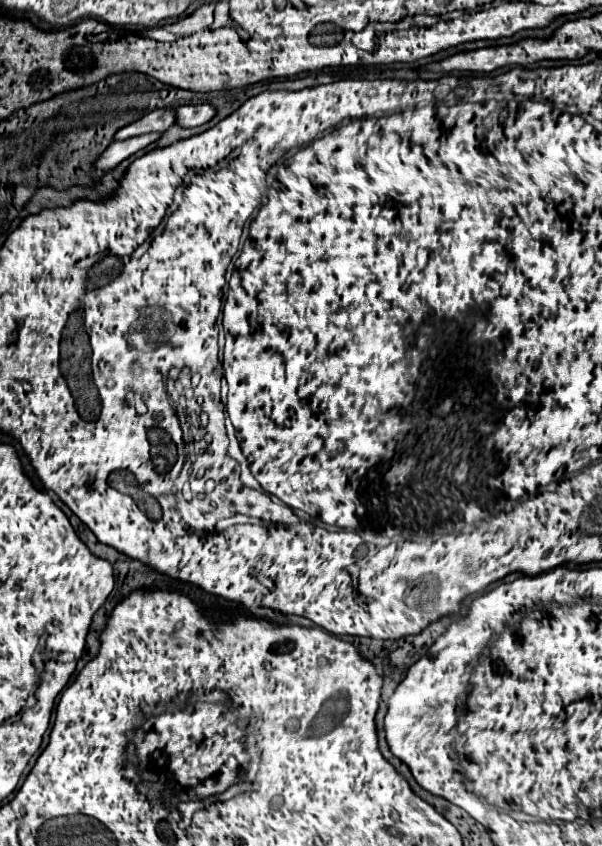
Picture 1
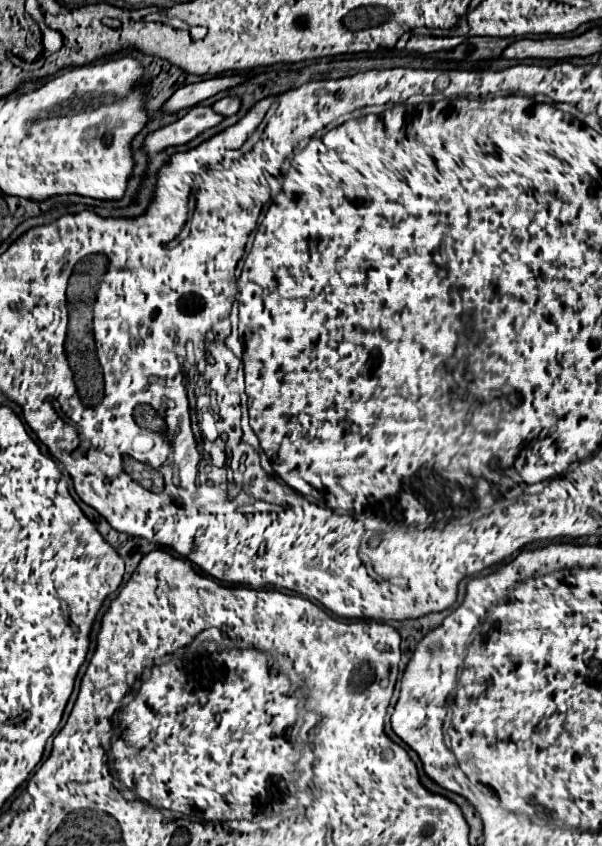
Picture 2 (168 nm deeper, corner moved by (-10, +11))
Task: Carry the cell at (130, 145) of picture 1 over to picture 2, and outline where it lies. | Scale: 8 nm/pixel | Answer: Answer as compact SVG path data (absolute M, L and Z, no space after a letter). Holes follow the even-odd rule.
M194 106L184 118L150 132L144 138L142 150L146 154L154 154L154 152L160 152L168 146L186 144L192 138L196 138L200 132L216 126L218 122L222 122L222 116L216 114L214 110L210 110L208 106Z

